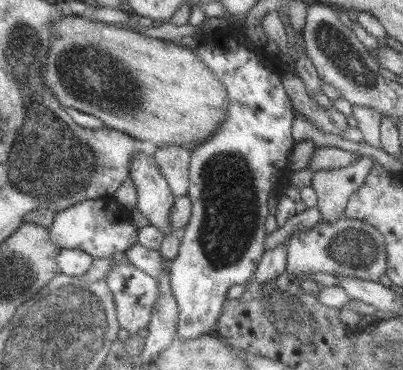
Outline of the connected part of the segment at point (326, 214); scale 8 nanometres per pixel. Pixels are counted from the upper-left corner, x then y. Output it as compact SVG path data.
M360 156L346 167L313 171L309 187L317 196L320 222L334 222L343 216L348 198L362 186L371 166L370 157Z

